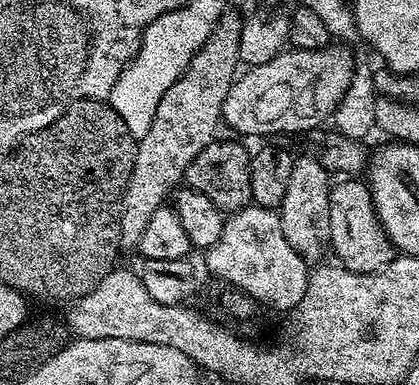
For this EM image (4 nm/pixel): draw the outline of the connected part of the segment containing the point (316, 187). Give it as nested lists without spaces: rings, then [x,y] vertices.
[[[300,155],[295,160],[293,174],[289,174],[289,187],[285,190],[285,198],[277,209],[281,230],[285,230],[285,238],[289,246],[301,254],[308,262],[319,262],[328,255],[331,243],[331,227],[329,226],[329,194],[333,187],[326,164],[314,155]]]

